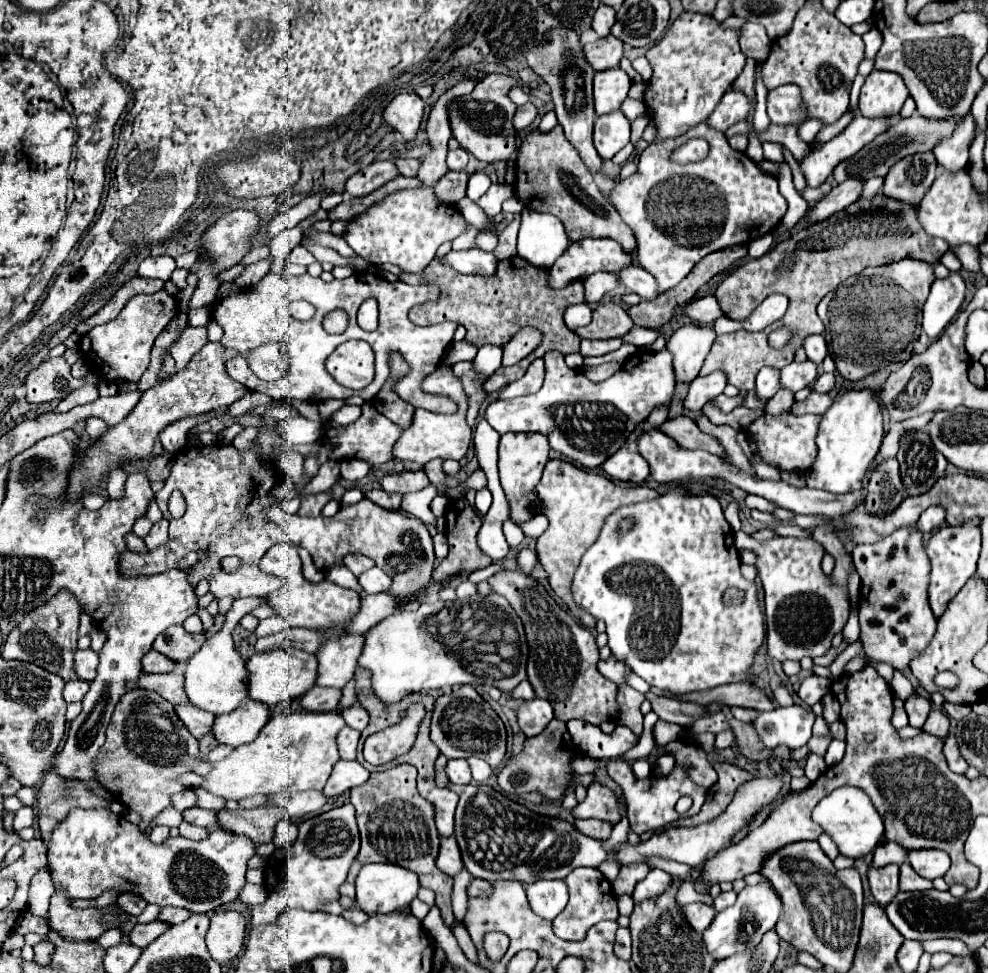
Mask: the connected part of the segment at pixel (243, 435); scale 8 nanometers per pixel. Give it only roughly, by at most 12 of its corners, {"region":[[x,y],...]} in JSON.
{"region":[[244,427],[233,441],[234,447],[245,451],[254,445],[258,429]]}

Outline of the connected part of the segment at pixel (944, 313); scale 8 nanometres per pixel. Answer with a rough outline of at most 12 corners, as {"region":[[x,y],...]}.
{"region":[[958,273],[932,283],[922,329],[938,339],[964,301]]}

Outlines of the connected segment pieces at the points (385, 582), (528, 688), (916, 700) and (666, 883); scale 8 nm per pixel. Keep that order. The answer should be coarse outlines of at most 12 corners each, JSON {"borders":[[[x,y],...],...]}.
{"borders":[[[378,567],[362,573],[360,581],[364,593],[382,593],[392,585]],[[522,681],[512,691],[518,701],[530,701],[536,697],[532,685]],[[918,693],[904,701],[912,727],[922,727],[932,703]],[[652,869],[634,889],[634,903],[656,899],[672,887],[672,875]]]}

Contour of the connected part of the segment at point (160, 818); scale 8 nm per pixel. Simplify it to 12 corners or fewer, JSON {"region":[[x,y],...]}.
{"region":[[166,807],[156,815],[150,827],[166,825],[178,827],[182,823],[182,813]]}

